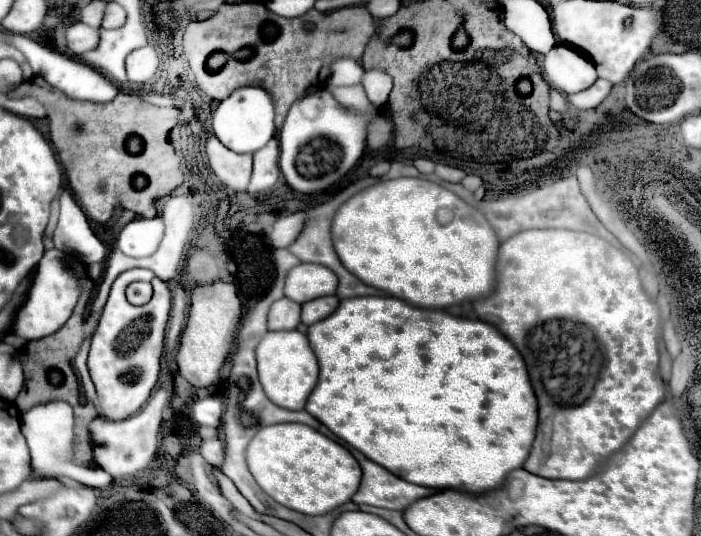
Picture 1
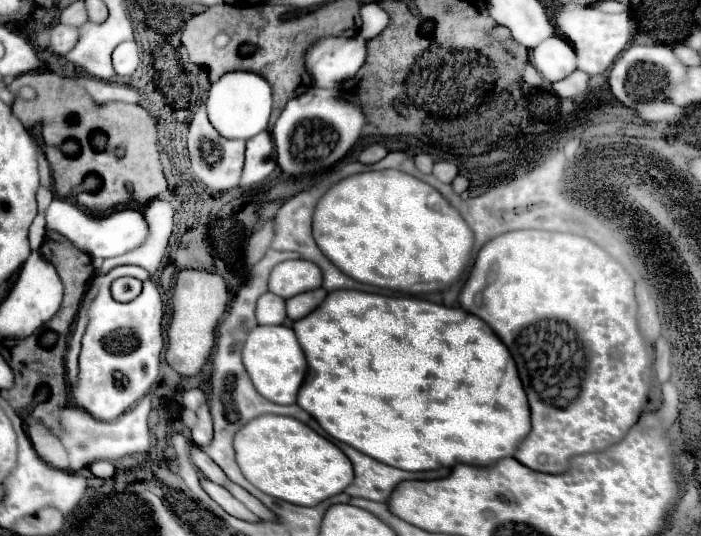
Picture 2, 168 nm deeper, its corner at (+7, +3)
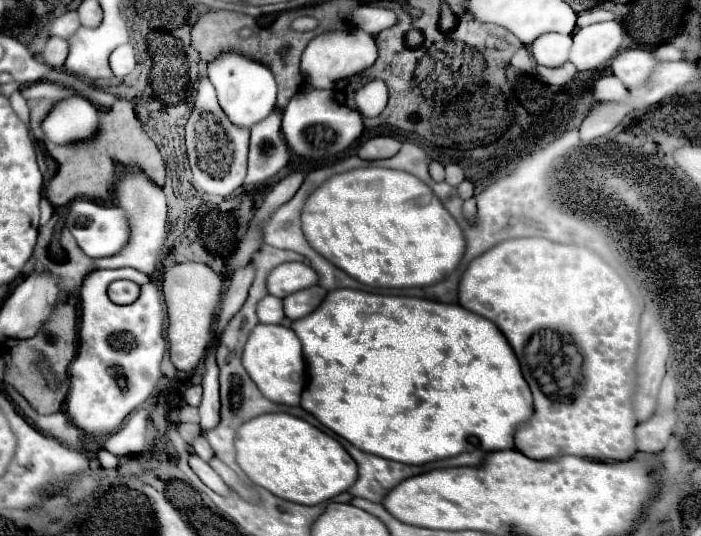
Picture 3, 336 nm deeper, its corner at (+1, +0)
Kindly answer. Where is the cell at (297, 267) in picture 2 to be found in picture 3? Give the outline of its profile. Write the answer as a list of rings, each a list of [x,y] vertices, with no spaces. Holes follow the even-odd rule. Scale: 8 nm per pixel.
[[[282,263],[274,267],[266,279],[266,289],[274,297],[288,297],[290,291],[300,291],[318,283],[316,271],[304,263]]]

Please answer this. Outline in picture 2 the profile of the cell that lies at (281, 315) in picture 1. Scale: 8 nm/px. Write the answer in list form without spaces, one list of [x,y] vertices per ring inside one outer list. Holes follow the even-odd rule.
[[[272,292],[262,294],[256,306],[256,320],[258,324],[282,324],[286,320],[286,300]]]

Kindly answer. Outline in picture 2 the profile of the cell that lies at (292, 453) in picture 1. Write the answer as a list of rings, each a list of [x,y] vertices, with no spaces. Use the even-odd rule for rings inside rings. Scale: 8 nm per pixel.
[[[258,416],[250,420],[234,438],[236,462],[258,490],[296,506],[318,506],[330,496],[344,492],[352,480],[352,462],[324,436],[290,416]]]

